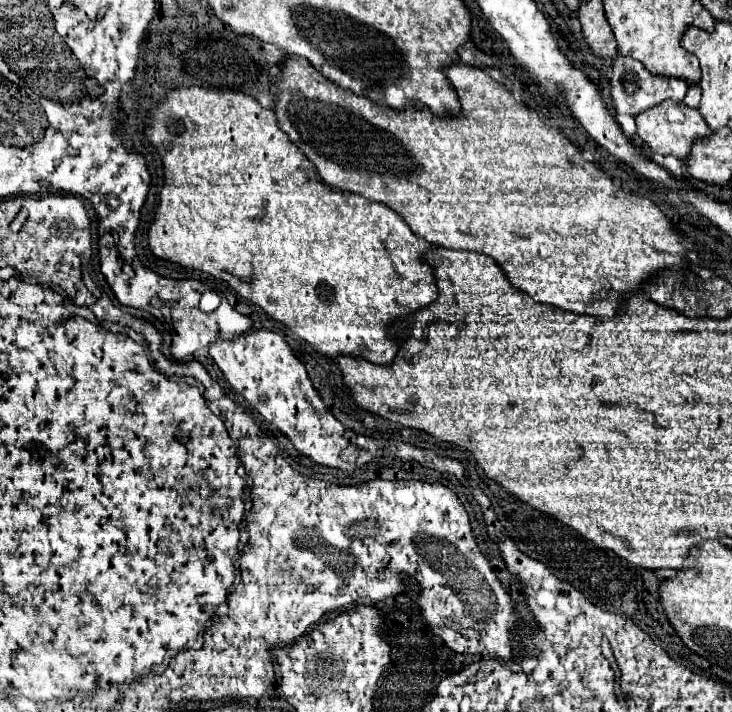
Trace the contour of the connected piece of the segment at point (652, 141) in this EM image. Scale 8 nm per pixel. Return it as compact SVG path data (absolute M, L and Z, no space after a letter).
M666 100L662 104L658 104L656 108L642 112L636 116L636 134L642 138L644 144L648 144L652 148L652 152L658 154L672 154L680 160L684 160L692 148L692 142L704 136L710 136L712 130L708 128L708 124L704 122L704 118L700 116L698 110L688 108L682 102L672 102Z

